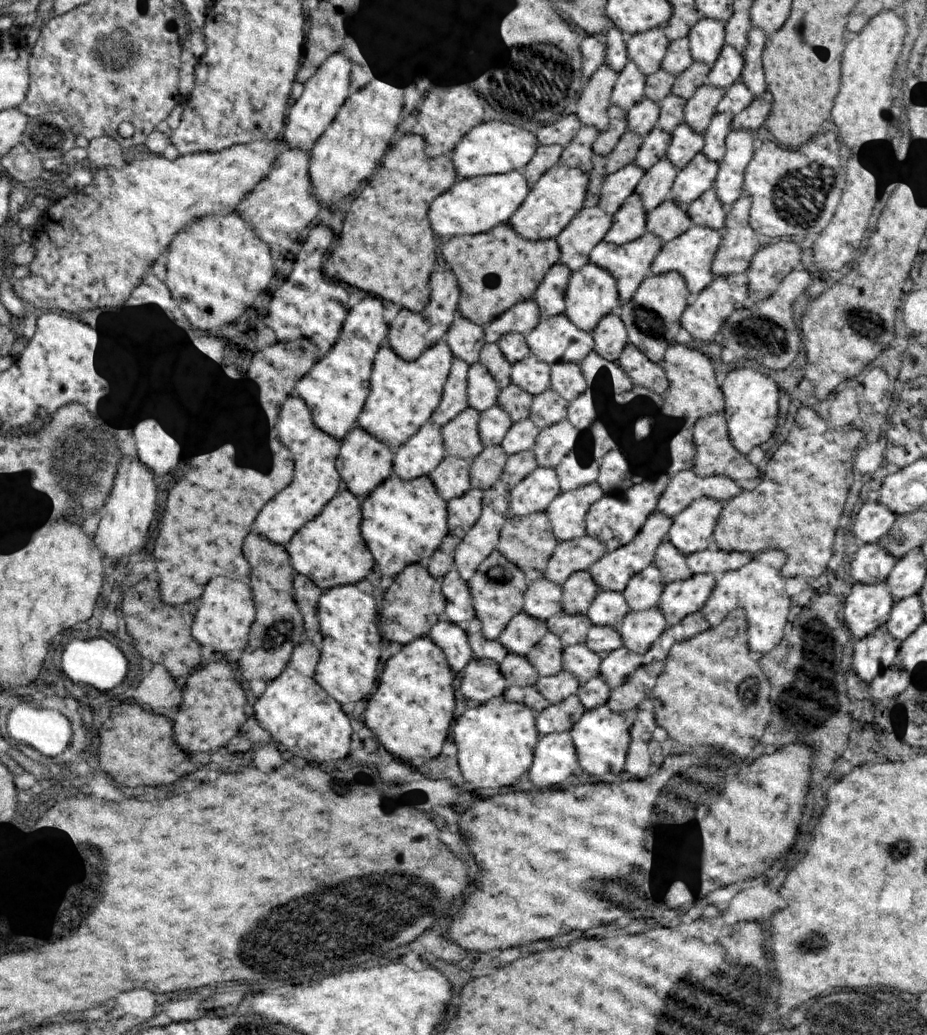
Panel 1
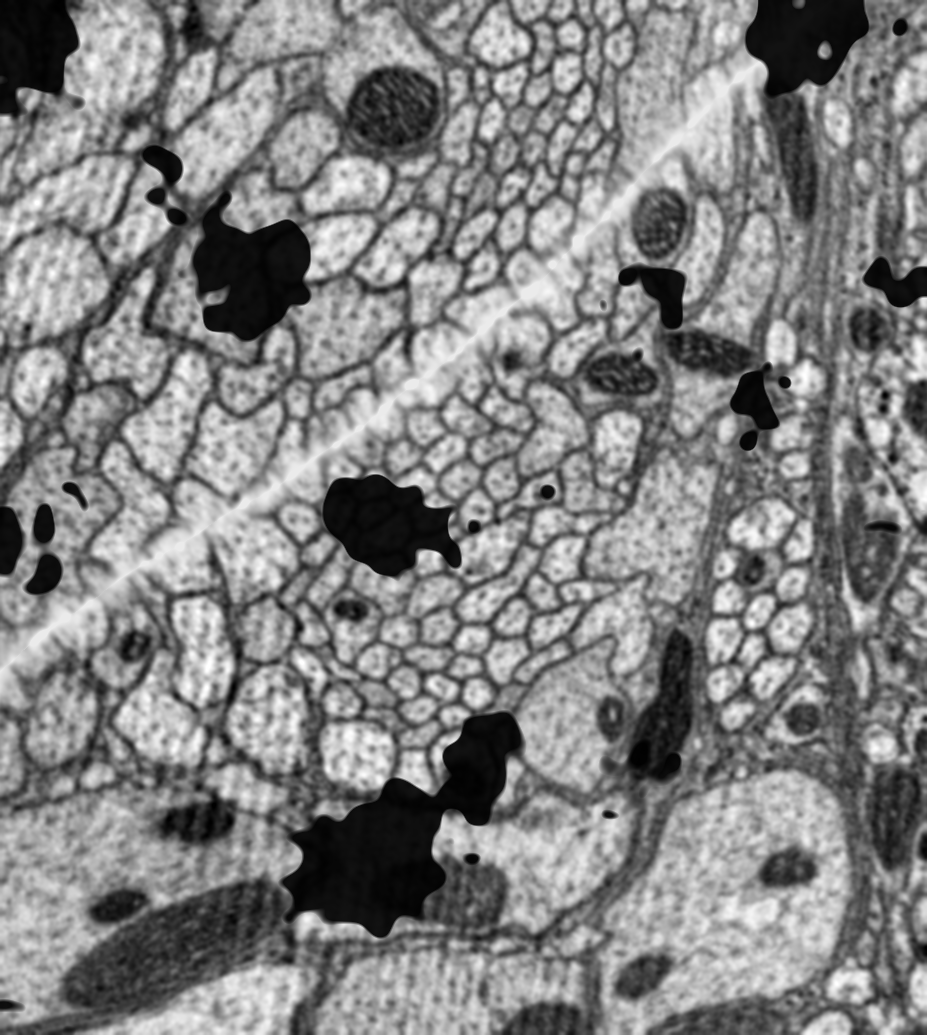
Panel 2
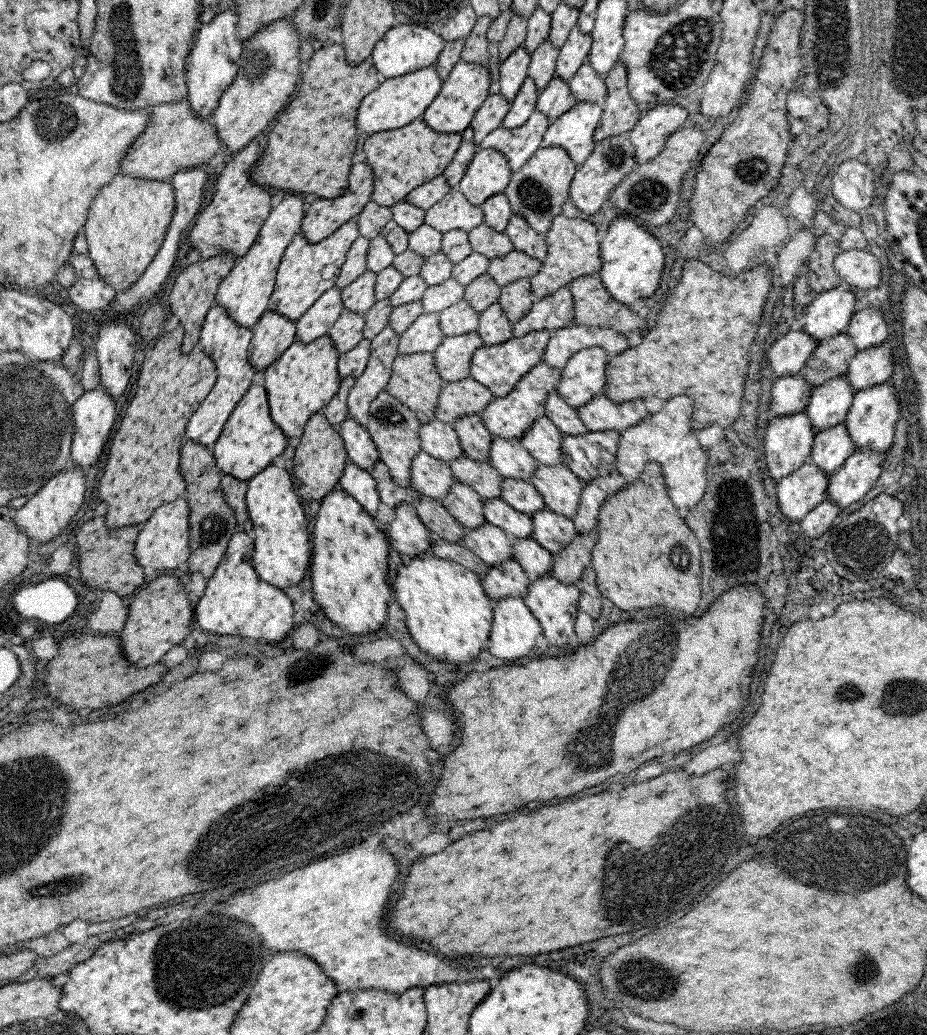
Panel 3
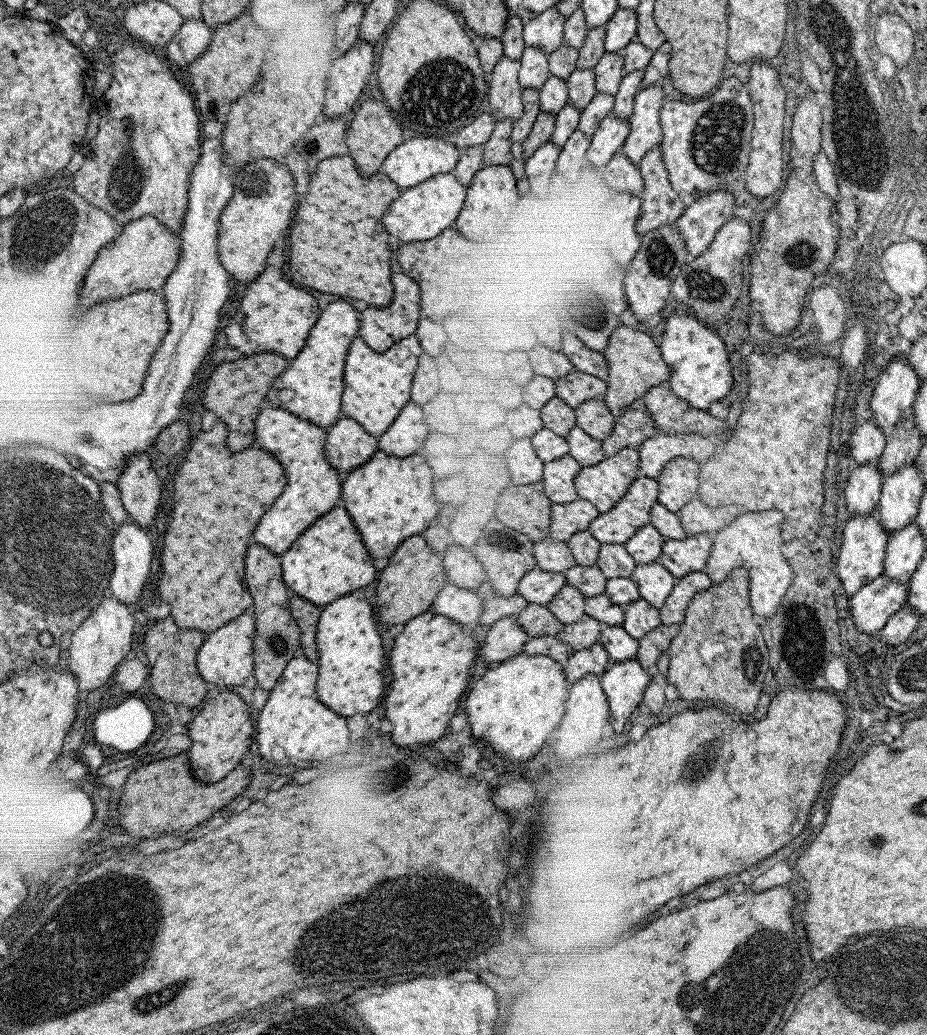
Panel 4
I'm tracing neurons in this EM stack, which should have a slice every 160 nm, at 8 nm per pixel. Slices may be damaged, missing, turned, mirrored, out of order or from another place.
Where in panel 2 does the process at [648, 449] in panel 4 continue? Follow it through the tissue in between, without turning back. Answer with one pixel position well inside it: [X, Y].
[553, 520]

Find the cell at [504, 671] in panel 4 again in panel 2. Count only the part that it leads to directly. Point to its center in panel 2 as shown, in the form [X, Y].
[358, 754]

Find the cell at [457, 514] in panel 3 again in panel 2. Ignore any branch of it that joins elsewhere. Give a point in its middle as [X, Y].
[405, 682]

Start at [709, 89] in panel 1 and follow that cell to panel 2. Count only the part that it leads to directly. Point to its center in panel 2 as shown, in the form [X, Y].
[559, 141]

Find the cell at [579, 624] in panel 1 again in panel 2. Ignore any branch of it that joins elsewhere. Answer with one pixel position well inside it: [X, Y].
[429, 659]

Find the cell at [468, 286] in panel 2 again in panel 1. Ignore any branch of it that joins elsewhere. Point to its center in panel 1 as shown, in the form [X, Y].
[629, 222]

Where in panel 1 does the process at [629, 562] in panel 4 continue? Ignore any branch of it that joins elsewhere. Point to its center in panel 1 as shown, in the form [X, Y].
[609, 609]

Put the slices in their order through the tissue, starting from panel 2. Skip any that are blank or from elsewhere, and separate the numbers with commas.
2, 1, 3, 4

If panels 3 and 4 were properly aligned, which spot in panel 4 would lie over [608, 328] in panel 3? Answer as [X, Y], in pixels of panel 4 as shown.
[680, 445]

